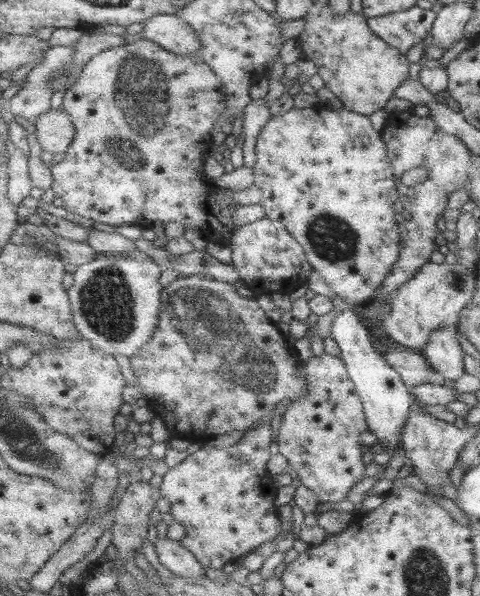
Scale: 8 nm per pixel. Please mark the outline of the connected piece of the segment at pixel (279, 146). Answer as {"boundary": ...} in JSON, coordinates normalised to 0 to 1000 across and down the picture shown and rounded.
{"boundary":[[[671,174],[631,183],[613,178],[588,193],[569,195],[546,216],[529,284],[531,312],[546,322],[542,341],[556,362],[594,376],[694,490],[731,512],[781,498],[829,440],[842,406],[821,352],[833,326],[819,270],[798,228],[779,218],[771,198],[717,178],[706,185],[677,185]]]}

